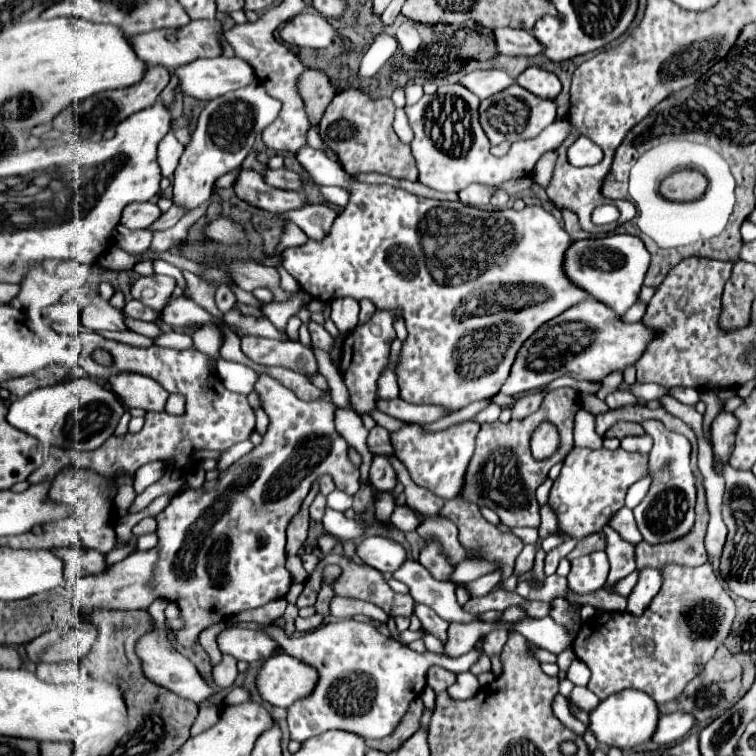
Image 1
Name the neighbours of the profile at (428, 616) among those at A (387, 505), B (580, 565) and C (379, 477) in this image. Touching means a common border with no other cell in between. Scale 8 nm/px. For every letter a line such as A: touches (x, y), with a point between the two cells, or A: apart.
A: apart
B: apart
C: apart

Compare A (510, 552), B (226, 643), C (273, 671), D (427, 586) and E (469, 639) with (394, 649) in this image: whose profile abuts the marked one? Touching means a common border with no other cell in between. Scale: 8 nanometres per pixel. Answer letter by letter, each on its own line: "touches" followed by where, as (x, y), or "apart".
A: apart
B: touches (271, 638)
C: touches (316, 670)
D: apart
E: touches (458, 656)

